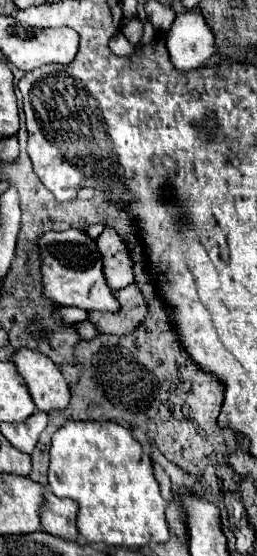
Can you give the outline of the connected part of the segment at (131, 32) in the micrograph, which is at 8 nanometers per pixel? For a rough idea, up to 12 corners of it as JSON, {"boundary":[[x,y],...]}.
{"boundary":[[125,18],[121,32],[131,44],[143,36],[141,22],[137,18]]}

